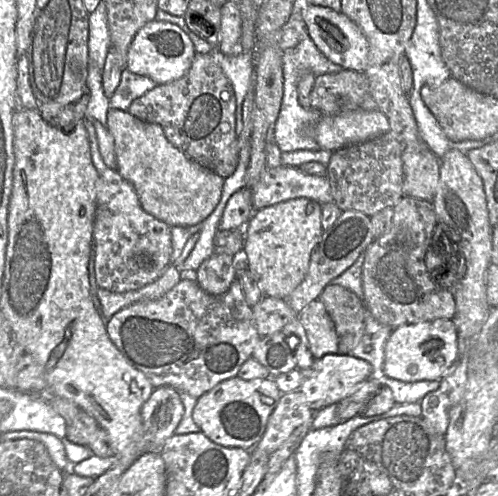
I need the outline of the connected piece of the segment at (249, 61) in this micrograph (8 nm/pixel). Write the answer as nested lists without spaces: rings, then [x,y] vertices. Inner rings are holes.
[[[158,9],[155,20],[174,24],[181,28],[190,38],[197,54],[208,54],[218,64],[230,80],[236,99],[235,134],[238,137],[243,131],[243,102],[253,81],[255,73],[255,54],[240,53],[233,56],[223,54],[218,47],[214,48],[196,36],[186,25],[183,16],[174,16]]]

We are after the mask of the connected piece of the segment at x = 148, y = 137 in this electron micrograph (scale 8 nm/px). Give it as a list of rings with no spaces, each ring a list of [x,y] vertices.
[[[109,108],[107,128],[114,139],[116,170],[132,184],[147,213],[173,227],[199,224],[213,212],[225,179],[174,147],[159,125],[141,121],[128,111]]]

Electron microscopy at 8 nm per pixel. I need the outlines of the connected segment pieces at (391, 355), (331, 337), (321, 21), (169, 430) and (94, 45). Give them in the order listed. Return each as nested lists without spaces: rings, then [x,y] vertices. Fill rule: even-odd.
[[[451,319],[406,324],[393,329],[386,343],[384,372],[404,382],[441,380],[458,358],[458,332]]]
[[[320,300],[310,302],[300,313],[314,359],[338,353],[338,336],[334,323]]]
[[[310,5],[303,11],[302,19],[306,24],[309,37],[328,60],[346,70],[357,72],[366,70],[369,53],[368,41],[356,23],[342,12],[315,5]]]
[[[170,386],[155,388],[140,411],[148,441],[162,446],[175,433],[183,413],[184,407],[176,389]]]
[[[101,1],[98,7],[89,14],[89,34],[88,34],[88,48],[89,48],[89,64],[94,63],[98,68],[103,70],[105,60],[110,48],[110,33],[108,22],[104,22],[107,18],[107,10],[105,4]]]

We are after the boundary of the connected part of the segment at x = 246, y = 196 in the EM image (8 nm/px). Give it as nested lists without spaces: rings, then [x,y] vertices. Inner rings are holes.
[[[244,187],[228,200],[218,230],[243,229],[253,213],[251,191]]]

